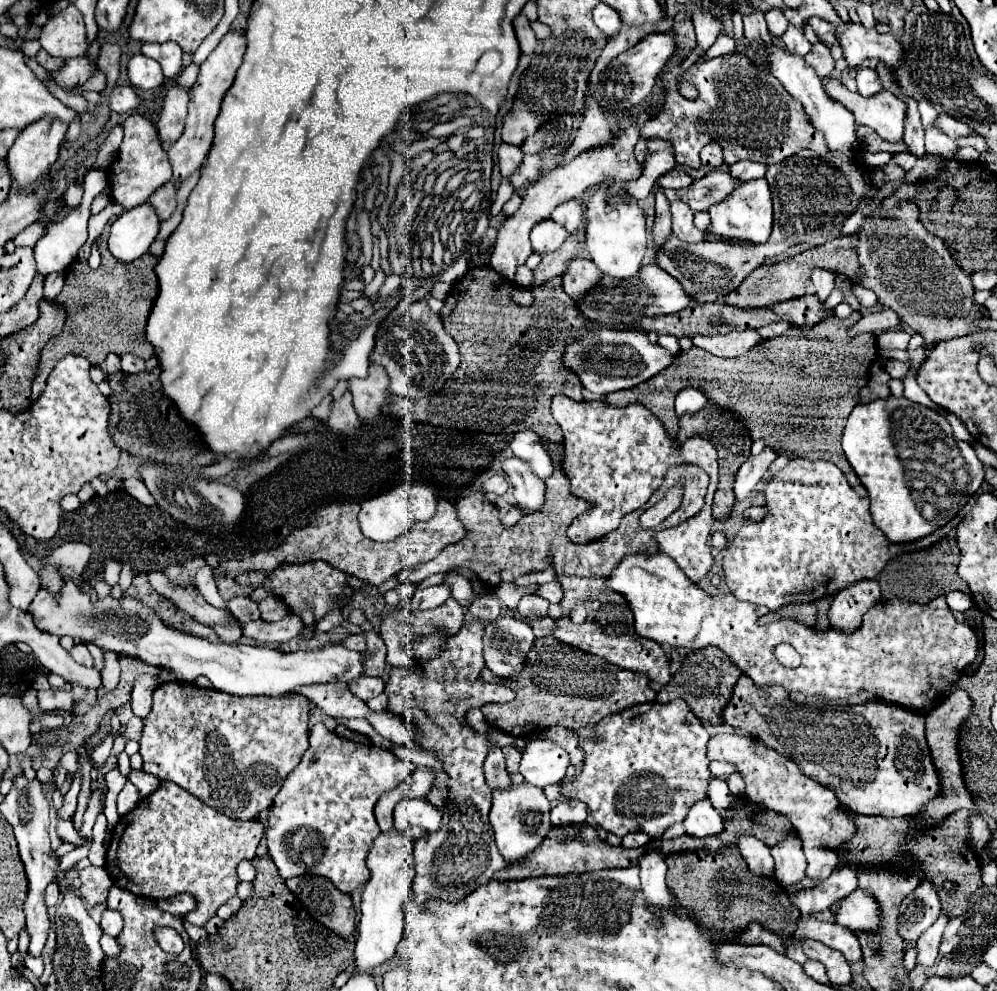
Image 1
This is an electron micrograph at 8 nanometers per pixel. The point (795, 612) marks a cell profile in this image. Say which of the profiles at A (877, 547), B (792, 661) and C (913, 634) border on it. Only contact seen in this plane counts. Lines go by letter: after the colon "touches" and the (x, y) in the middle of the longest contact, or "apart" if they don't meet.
A: touches (789, 603)
B: apart
C: touches (780, 619)

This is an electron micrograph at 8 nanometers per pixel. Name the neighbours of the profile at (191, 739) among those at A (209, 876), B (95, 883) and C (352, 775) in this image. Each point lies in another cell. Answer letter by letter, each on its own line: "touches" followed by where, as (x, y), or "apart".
A: touches (206, 803)
B: apart
C: touches (293, 768)

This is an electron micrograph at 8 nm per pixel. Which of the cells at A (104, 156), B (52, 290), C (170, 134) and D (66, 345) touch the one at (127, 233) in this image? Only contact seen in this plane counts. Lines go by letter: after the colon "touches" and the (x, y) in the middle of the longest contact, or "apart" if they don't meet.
A: apart
B: apart
C: apart
D: touches (111, 253)

